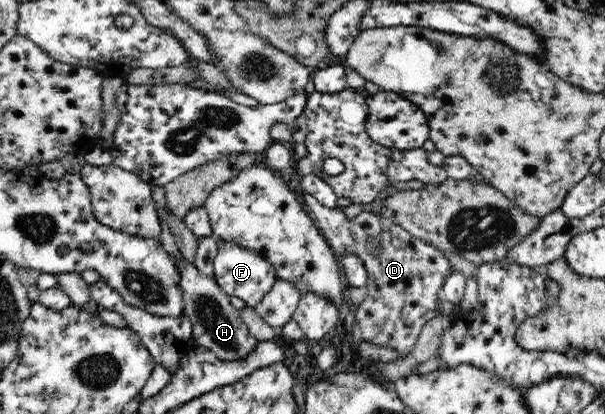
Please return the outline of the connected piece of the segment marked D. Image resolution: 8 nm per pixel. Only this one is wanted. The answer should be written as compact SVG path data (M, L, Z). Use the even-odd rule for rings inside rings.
M302 191L301 202L323 237L328 241L333 253L342 256L358 255L368 270L366 287L368 295L364 302L357 305L356 332L363 341L375 345L388 345L398 353L410 353L418 340L419 334L426 323L437 317L437 305L442 299L441 289L445 279L454 269L445 258L443 250L411 235L406 229L395 225L389 218L382 218L372 212L362 211L352 219L348 219L341 208L328 208L321 205L312 195Z

